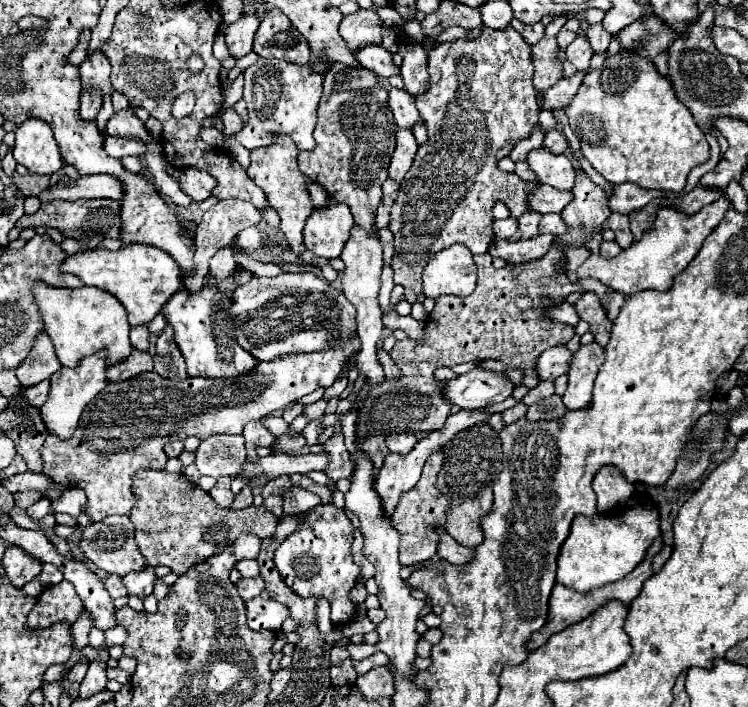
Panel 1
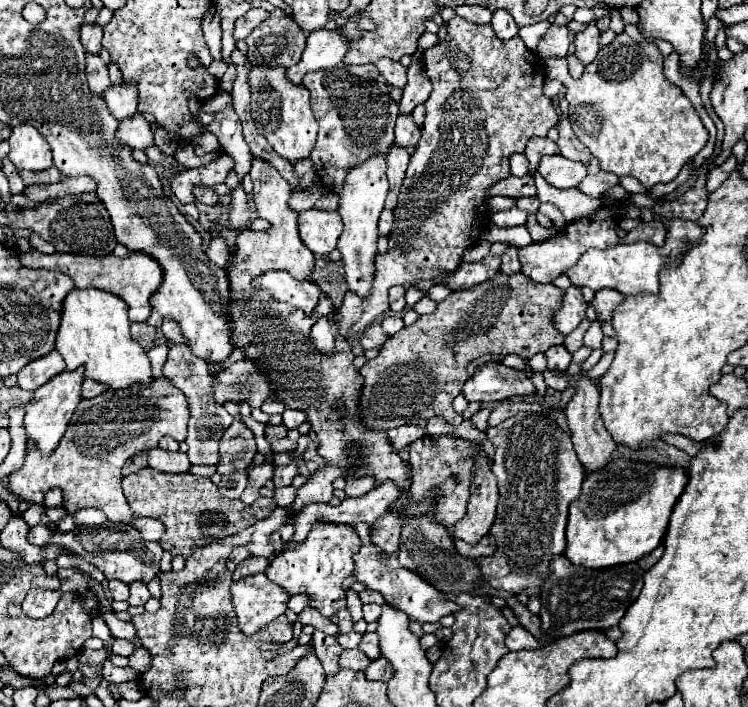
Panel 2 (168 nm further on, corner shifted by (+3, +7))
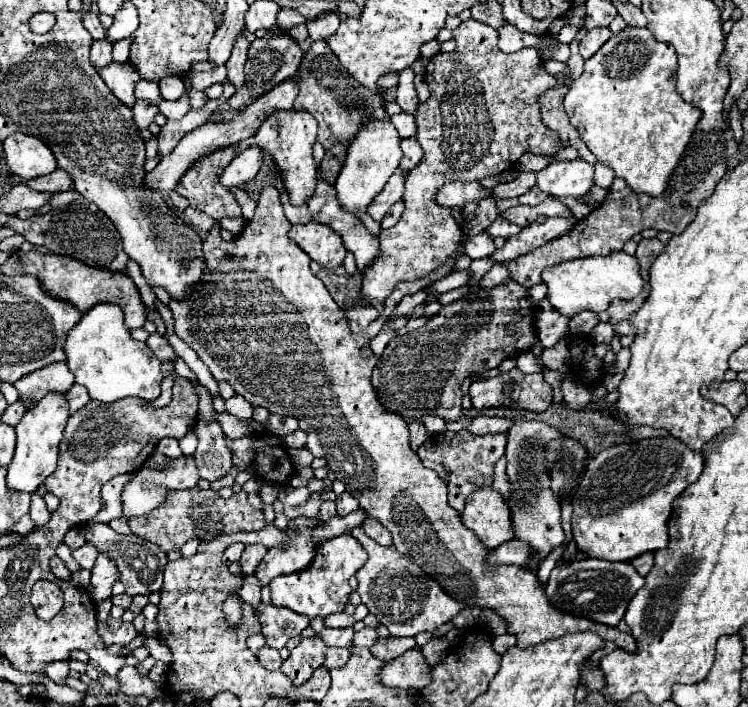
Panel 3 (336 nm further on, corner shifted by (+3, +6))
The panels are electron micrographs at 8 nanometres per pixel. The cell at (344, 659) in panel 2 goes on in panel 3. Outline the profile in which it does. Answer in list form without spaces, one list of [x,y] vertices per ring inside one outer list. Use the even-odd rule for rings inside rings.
[[[326,646],[324,656],[326,656],[326,660],[324,660],[324,668],[332,670],[332,668],[336,668],[336,666],[344,666],[344,662],[348,662],[348,658],[350,658],[350,650],[348,650],[348,648],[330,648],[330,646]]]

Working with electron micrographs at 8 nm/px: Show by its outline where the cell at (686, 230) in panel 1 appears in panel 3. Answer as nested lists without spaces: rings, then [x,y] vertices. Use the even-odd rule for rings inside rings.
[[[616,252],[610,256],[594,256],[594,258],[578,258],[554,264],[542,272],[542,282],[548,288],[548,302],[560,314],[572,318],[582,310],[604,312],[614,300],[632,300],[644,288],[644,280],[640,278],[640,268],[634,256],[626,252]]]

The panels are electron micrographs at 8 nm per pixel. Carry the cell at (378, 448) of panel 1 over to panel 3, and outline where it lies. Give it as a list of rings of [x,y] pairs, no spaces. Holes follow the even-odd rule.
[[[344,492],[344,496],[340,496],[340,498],[336,500],[336,508],[338,508],[338,514],[340,514],[340,516],[346,516],[346,514],[358,510],[358,500],[352,498],[350,492]]]

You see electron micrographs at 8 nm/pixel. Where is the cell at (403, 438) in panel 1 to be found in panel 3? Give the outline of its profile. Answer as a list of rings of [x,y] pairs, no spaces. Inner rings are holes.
[[[412,420],[408,424],[408,428],[410,428],[410,446],[412,446],[412,450],[418,450],[428,440],[430,432],[424,428],[424,424],[420,420]]]

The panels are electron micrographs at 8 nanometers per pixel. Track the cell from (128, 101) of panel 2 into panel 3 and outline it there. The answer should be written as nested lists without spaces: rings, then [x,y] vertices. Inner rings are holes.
[[[110,62],[108,66],[100,68],[98,74],[102,76],[102,80],[108,84],[108,88],[116,94],[116,98],[120,98],[126,106],[132,106],[134,98],[134,86],[140,80],[140,76],[136,74],[136,68],[130,62]]]

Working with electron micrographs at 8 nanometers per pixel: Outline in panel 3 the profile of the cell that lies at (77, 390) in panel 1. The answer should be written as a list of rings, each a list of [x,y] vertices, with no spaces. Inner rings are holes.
[[[48,394],[48,398],[40,400],[40,406],[30,408],[20,424],[16,426],[16,452],[12,462],[8,464],[8,488],[14,492],[28,492],[34,494],[38,486],[56,470],[58,458],[58,444],[62,440],[64,426],[68,422],[68,406],[64,394]]]

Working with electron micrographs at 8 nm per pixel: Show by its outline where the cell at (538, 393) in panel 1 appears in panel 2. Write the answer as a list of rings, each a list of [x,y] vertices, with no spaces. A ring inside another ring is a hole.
[[[544,371],[544,381],[548,387],[552,387],[556,391],[566,389],[566,377],[560,371]]]

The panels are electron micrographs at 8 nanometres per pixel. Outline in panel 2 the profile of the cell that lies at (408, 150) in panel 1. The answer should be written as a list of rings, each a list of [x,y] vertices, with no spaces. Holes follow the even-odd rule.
[[[400,145],[390,147],[390,151],[386,155],[386,165],[388,165],[386,173],[388,173],[388,181],[390,181],[390,191],[388,191],[384,209],[394,209],[396,207],[398,191],[400,191],[400,185],[402,185],[406,167],[408,167],[408,159],[410,159],[410,153],[408,153],[406,147],[400,147]]]

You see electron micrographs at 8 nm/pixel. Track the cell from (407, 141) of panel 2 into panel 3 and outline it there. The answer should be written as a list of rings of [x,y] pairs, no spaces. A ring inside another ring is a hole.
[[[406,138],[406,140],[402,140],[402,142],[400,142],[400,148],[402,148],[404,156],[402,156],[398,168],[400,168],[402,172],[410,172],[412,168],[416,168],[416,166],[420,164],[420,160],[424,158],[424,152],[422,152],[422,148],[420,148],[420,144],[418,144],[416,138]]]

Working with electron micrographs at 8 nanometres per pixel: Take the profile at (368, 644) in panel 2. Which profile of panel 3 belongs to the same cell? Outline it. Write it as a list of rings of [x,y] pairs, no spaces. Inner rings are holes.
[[[388,638],[388,640],[378,640],[376,646],[372,646],[372,654],[376,654],[376,658],[388,662],[392,658],[398,658],[402,656],[406,650],[414,648],[416,646],[416,640],[414,638]]]

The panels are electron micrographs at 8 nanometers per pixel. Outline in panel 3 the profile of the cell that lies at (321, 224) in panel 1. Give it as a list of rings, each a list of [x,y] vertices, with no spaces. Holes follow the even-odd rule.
[[[318,222],[292,226],[288,238],[296,242],[310,256],[310,260],[318,262],[328,272],[336,270],[346,256],[342,238],[336,232],[332,232],[328,226]]]

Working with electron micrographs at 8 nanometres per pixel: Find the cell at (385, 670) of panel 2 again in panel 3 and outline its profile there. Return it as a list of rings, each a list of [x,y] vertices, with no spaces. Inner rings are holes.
[[[416,646],[416,648],[408,650],[406,654],[402,654],[400,658],[394,658],[392,662],[388,662],[382,668],[380,676],[386,686],[422,690],[424,686],[428,686],[432,682],[430,672],[432,672],[432,668],[428,666],[420,646]]]

